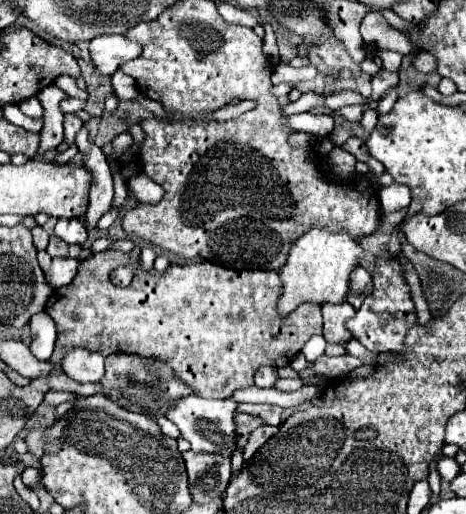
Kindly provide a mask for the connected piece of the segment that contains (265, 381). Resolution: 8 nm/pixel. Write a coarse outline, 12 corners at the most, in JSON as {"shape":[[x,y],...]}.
{"shape":[[263,365],[255,373],[257,387],[271,387],[277,381],[277,369]]}

